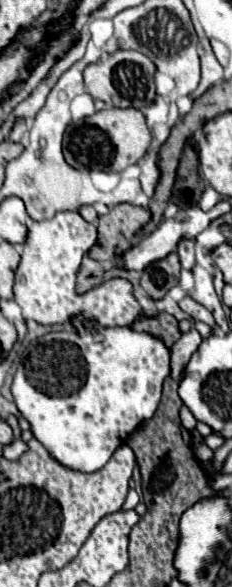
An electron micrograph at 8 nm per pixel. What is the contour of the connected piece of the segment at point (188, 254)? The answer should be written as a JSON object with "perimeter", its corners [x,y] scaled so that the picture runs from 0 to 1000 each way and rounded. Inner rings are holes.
{"perimeter":[[[780,411],[763,421],[763,434],[780,441],[780,455],[823,462],[841,455],[841,411]]]}

